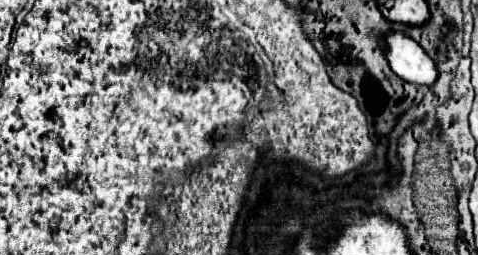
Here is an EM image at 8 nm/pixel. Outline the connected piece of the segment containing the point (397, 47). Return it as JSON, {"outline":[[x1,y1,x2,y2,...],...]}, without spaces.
{"outline":[[390,32,386,44,380,46,392,72,406,82,432,86,438,78,436,64,428,54,404,32]]}

